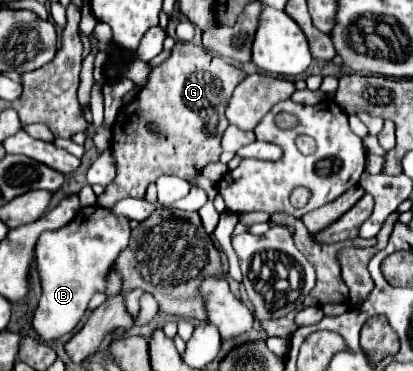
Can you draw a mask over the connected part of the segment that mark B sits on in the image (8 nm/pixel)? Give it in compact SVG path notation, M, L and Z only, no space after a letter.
M89 206L81 208L79 214L55 232L43 232L35 246L37 270L41 278L41 300L33 316L33 328L43 340L57 340L81 322L87 310L87 302L95 290L105 290L105 278L119 256L129 244L129 220L111 214L107 208Z

